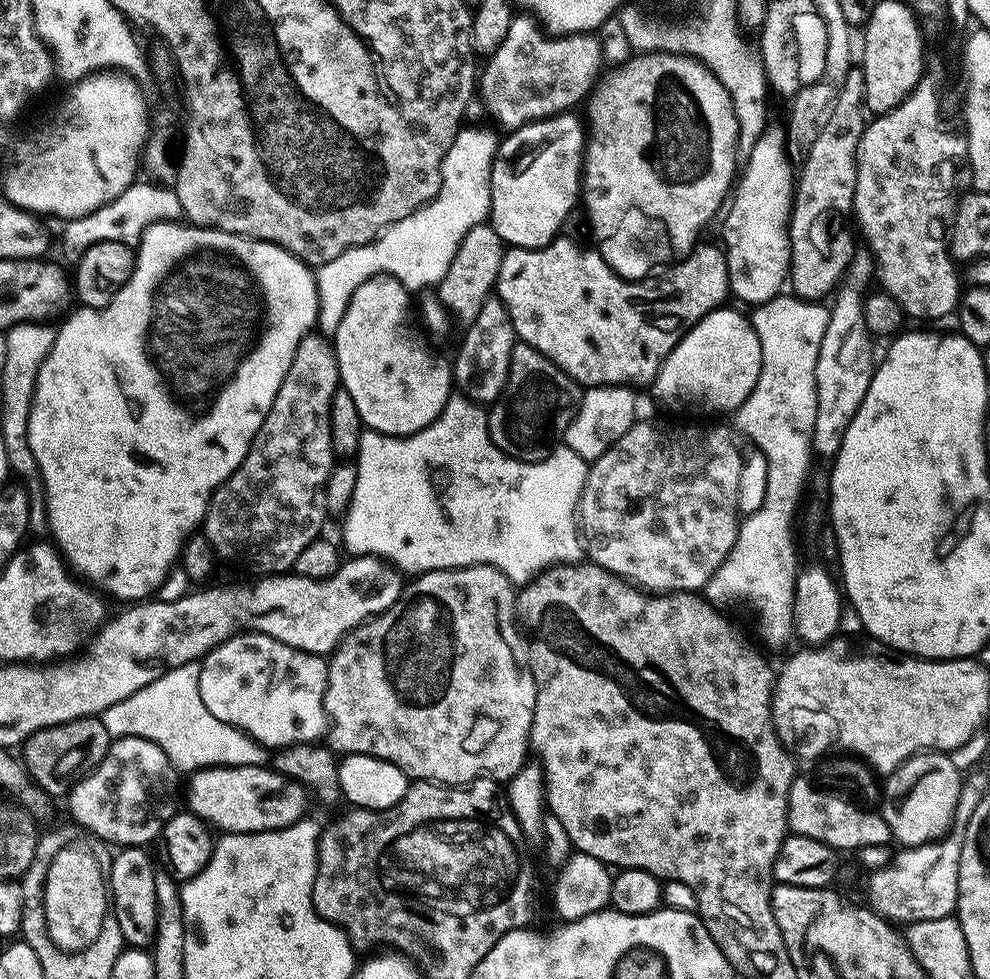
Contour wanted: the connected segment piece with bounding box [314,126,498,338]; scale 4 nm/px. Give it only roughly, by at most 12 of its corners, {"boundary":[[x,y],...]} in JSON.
{"boundary":[[461,127],[428,204],[315,269],[335,337],[375,276],[439,285],[492,210],[498,136]]}

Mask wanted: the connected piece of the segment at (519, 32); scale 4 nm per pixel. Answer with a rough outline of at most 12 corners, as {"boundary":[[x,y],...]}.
{"boundary":[[513,15],[478,76],[505,129],[573,109],[595,89],[592,34]]}

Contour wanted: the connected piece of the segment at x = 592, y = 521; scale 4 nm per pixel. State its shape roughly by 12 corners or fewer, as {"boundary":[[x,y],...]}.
{"boundary":[[644,418],[587,465],[587,559],[699,593],[740,533],[720,422]]}

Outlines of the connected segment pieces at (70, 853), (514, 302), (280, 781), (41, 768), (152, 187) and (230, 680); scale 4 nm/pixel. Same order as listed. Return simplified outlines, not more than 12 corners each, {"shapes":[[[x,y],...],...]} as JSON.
{"shapes":[[[84,848],[48,880],[48,938],[89,948],[108,915],[107,886]],[[509,247],[494,292],[577,384],[655,380],[729,299],[723,247],[625,280],[595,247]],[[260,764],[191,773],[187,811],[221,833],[305,815],[296,780]],[[94,716],[38,730],[22,763],[45,797],[64,798],[113,739]],[[131,187],[64,227],[75,262],[98,242],[139,245],[183,212],[175,189]],[[261,632],[200,664],[206,710],[265,749],[330,727],[328,660]]]}

